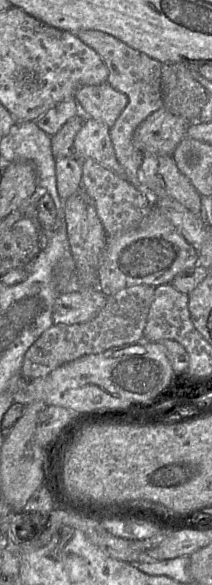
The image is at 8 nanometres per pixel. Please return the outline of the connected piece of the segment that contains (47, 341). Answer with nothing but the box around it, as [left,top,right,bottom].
[21,284,155,380]

